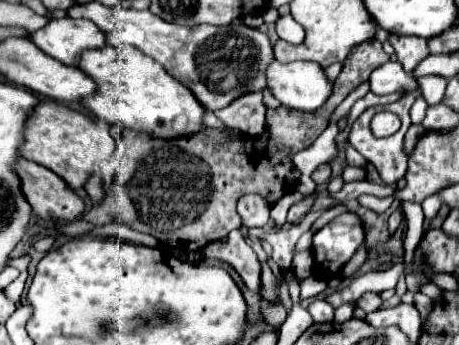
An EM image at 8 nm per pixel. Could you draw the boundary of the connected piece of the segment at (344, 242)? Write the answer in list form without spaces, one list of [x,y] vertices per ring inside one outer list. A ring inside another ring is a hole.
[[[355,213],[339,215],[313,237],[313,271],[319,277],[337,273],[355,255],[363,239],[365,231],[361,219]]]

